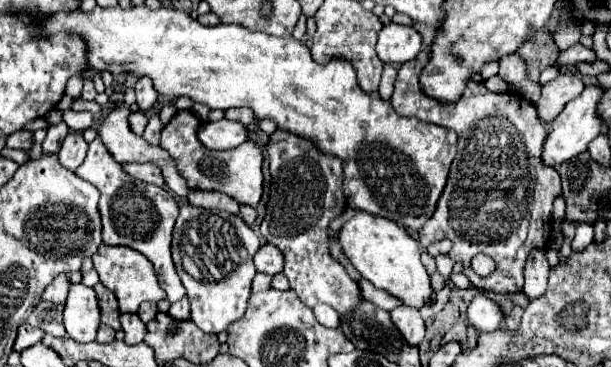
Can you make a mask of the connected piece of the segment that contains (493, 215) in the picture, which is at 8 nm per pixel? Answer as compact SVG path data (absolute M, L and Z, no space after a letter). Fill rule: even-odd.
M420 51L420 55L404 65L398 67L398 77L394 85L394 95L390 99L394 111L404 117L416 117L420 121L428 121L434 125L442 125L446 129L454 129L458 133L458 155L450 167L450 177L444 187L444 193L436 205L434 215L424 223L418 231L418 241L422 247L428 247L434 241L450 239L452 251L450 257L454 261L464 263L464 275L470 279L472 287L482 291L494 293L518 293L524 285L524 265L530 251L538 245L540 249L552 239L552 201L560 195L560 175L556 169L546 167L540 159L542 145L548 135L548 125L538 119L536 107L522 95L508 91L508 93L490 93L484 83L468 81L468 87L458 103L440 105L434 99L428 99L420 91L420 71L428 63L428 51ZM476 253L486 253L496 261L496 271L490 277L480 277L472 271L470 261Z

